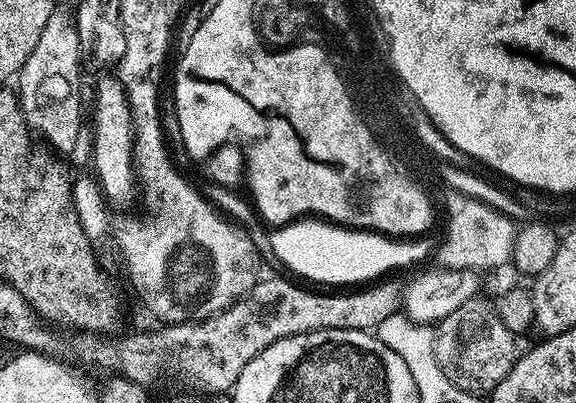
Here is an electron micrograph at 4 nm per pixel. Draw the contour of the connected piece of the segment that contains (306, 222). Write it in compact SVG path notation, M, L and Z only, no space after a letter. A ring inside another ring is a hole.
M303 217L287 223L284 227L274 227L271 232L270 247L274 250L275 257L288 270L311 279L306 281L314 285L326 285L322 283L362 285L382 277L377 275L382 275L385 271L394 271L397 267L410 267L413 263L428 258L429 255L431 258L432 255L429 238L410 237L405 241L399 241L381 233L335 225L318 217Z

